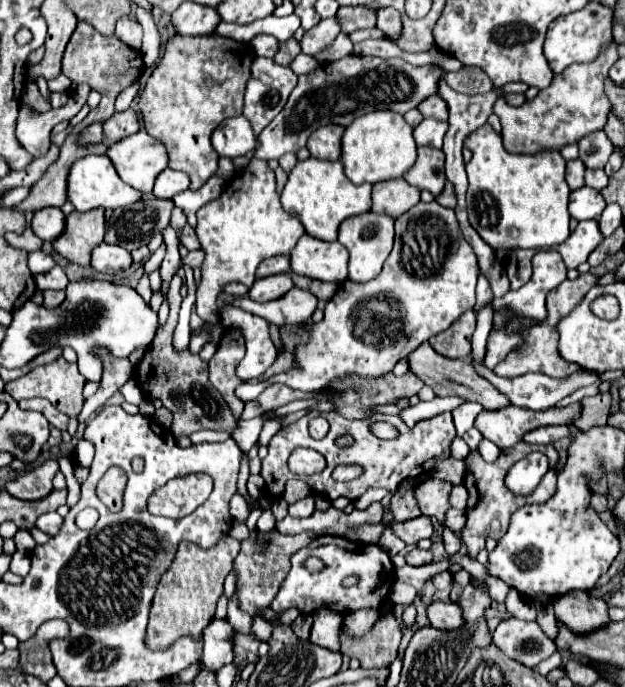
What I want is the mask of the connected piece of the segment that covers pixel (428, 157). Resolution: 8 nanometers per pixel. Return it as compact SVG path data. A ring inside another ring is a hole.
M417 147L415 165L403 175L417 189L427 189L439 197L445 187L445 153L435 147Z

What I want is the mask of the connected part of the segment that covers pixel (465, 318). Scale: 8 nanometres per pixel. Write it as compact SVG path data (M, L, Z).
M469 309L449 329L433 335L429 343L437 353L449 359L465 359L471 355L473 331L475 331L475 313L473 309Z

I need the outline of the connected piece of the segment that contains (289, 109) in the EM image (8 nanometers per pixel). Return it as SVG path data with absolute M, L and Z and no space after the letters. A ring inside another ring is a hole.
M343 57L339 61L323 63L309 75L299 75L299 83L289 95L283 111L259 133L259 145L255 149L255 159L271 161L279 159L285 153L297 153L305 147L309 135L329 123L349 125L359 115L367 115L371 111L389 109L405 115L409 109L417 107L417 103L425 101L429 95L437 95L439 81L445 71L429 63L425 67L411 65L399 57L381 59L381 57Z

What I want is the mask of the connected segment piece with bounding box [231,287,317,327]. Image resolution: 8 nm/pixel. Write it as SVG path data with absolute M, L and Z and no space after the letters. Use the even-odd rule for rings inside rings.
M293 287L287 295L269 303L257 303L251 301L249 297L237 297L231 305L249 311L253 315L259 315L281 327L281 325L295 325L309 321L313 311L317 309L317 297L309 291Z

